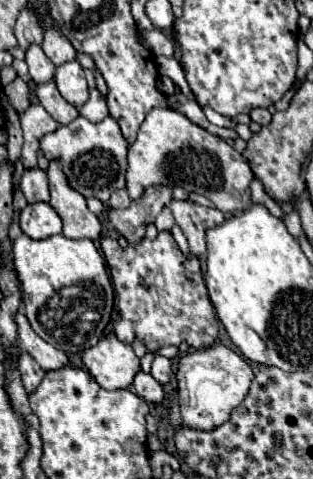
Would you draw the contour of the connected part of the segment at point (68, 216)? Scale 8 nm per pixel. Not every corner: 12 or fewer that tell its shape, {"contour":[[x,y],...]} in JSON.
{"contour":[[49,163],[49,205],[69,239],[97,241],[101,223],[61,169]]}

